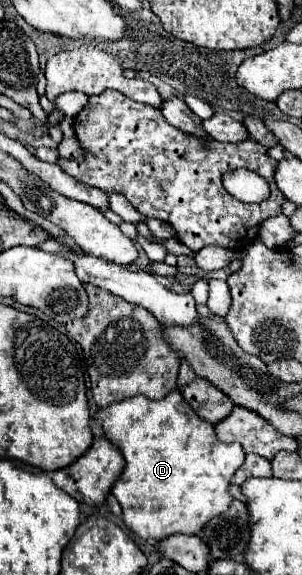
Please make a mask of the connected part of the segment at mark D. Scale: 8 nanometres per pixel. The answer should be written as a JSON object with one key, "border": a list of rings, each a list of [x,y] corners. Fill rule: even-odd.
{"border":[[[172,390],[162,400],[150,400],[144,396],[126,398],[110,404],[94,414],[102,424],[104,436],[116,444],[126,460],[126,468],[112,488],[112,494],[122,506],[122,520],[128,530],[146,540],[162,540],[172,534],[198,534],[208,520],[226,512],[232,504],[228,494],[230,478],[244,462],[244,452],[240,444],[224,444],[216,438],[214,426],[202,420],[190,404],[182,398],[180,390]]]}

